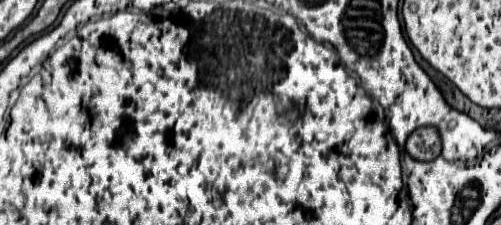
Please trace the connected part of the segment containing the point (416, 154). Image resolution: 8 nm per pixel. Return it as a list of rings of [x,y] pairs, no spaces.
[[[434,126],[416,128],[406,140],[406,152],[418,160],[434,160],[442,150],[440,134]]]

